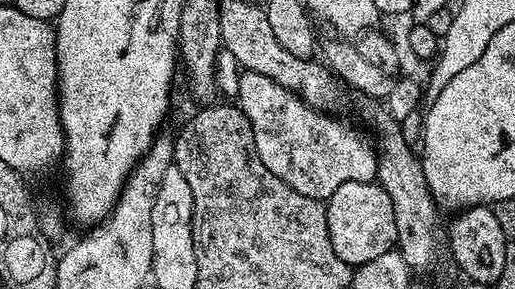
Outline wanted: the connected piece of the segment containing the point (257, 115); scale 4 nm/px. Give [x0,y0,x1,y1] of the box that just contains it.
[237,71,379,201]

